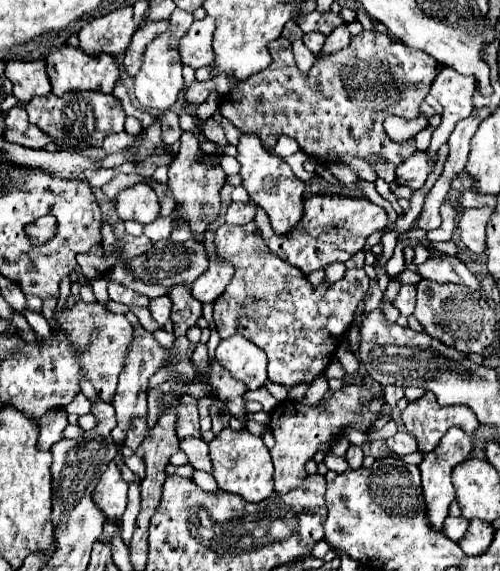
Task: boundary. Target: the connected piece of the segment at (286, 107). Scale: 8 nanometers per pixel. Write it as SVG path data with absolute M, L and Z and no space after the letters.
M363 31L361 35L353 37L349 47L341 49L341 53L333 53L333 57L317 57L307 75L299 73L289 39L279 37L279 41L271 41L269 53L273 57L271 65L261 73L255 73L241 81L221 107L221 115L227 117L241 133L253 133L261 137L265 149L273 149L277 137L283 133L293 137L299 147L319 163L339 161L341 155L359 155L363 159L369 155L379 155L391 161L395 167L417 151L415 145L393 143L383 129L383 121L389 115L399 115L405 119L419 115L419 103L429 93L433 77L441 71L439 61L435 61L425 51L411 49L401 41L393 41L385 49L381 47L381 33Z

